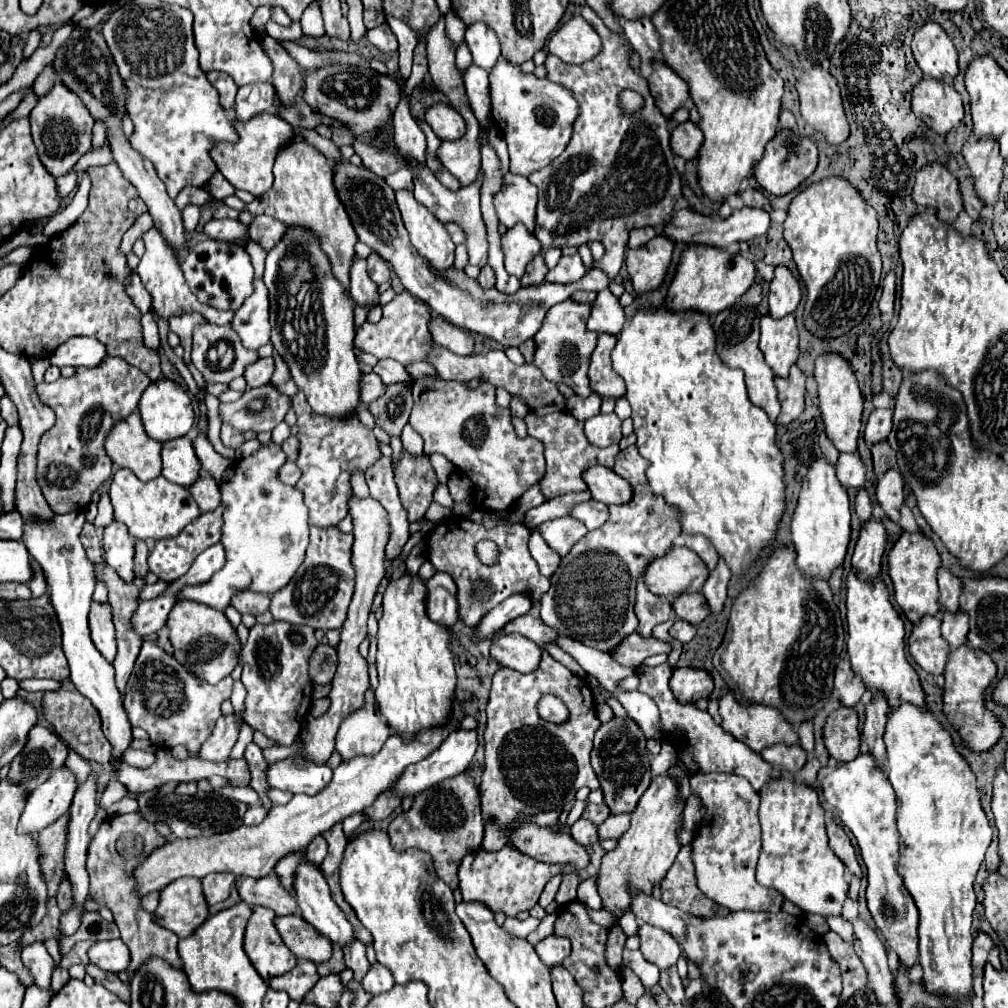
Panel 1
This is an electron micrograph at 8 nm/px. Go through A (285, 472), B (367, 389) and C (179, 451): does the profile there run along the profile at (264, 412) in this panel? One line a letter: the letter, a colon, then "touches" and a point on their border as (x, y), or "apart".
A: apart
B: apart
C: apart

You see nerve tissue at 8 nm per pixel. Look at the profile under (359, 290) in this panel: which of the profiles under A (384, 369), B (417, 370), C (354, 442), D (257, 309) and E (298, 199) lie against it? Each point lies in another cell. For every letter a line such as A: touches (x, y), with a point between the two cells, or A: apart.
A: apart
B: apart
C: apart
D: apart
E: touches (349, 276)

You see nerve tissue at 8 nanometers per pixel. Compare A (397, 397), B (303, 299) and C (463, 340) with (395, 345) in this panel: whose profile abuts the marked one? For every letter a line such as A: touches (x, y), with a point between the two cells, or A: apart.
A: apart
B: touches (353, 340)
C: touches (431, 331)

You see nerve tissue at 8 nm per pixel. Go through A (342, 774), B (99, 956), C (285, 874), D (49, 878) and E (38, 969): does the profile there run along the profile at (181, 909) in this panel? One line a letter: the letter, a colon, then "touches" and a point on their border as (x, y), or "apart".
A: touches (180, 878)
B: apart
C: apart
D: apart
E: apart

